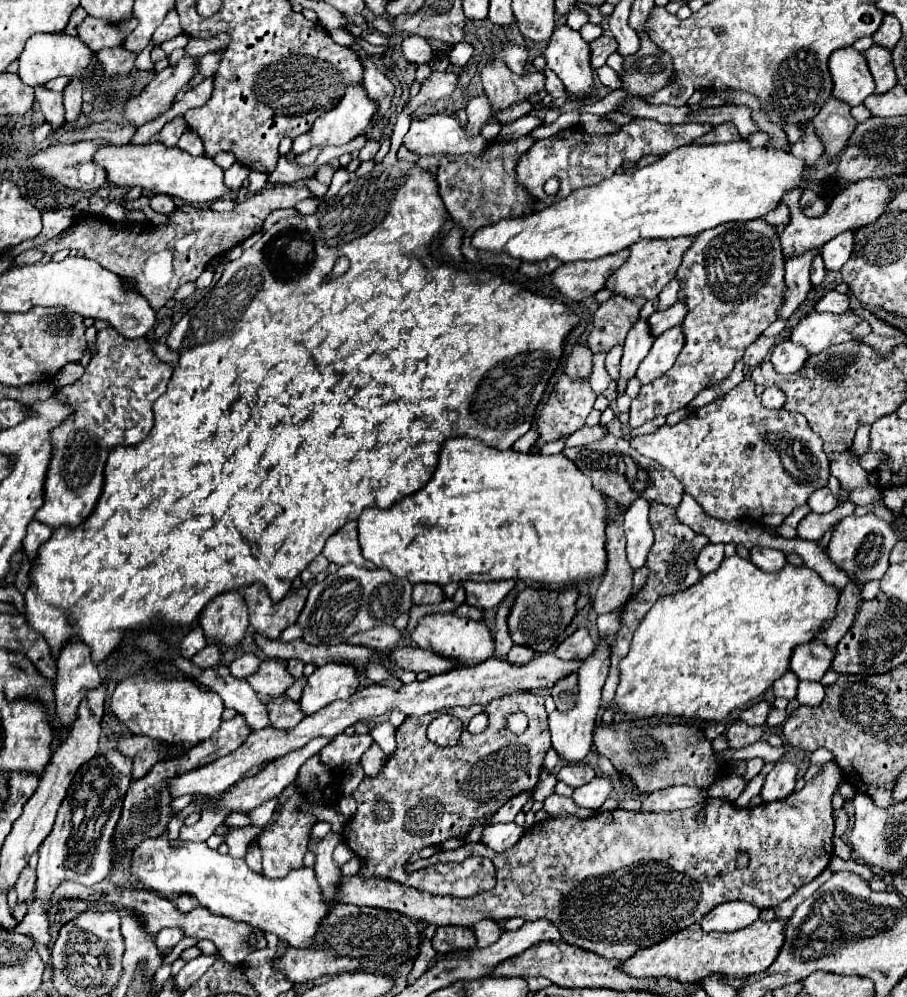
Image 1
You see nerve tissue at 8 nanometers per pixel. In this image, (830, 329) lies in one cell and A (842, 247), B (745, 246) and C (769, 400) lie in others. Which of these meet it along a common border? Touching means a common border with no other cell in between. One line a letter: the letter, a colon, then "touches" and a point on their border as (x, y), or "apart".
A: apart
B: apart
C: apart

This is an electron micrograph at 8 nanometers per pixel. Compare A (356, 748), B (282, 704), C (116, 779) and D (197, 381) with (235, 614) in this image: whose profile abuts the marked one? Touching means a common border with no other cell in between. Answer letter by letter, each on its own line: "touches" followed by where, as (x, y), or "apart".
A: apart
B: apart
C: apart
D: touches (214, 598)

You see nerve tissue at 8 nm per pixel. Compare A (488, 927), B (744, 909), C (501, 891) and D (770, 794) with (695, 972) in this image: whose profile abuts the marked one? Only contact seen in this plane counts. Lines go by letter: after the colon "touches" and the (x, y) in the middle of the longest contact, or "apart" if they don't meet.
A: apart
B: touches (726, 931)
C: touches (659, 942)
D: apart

